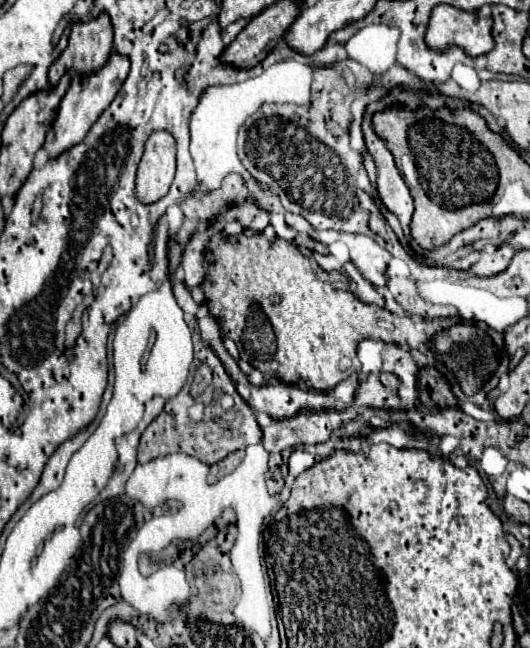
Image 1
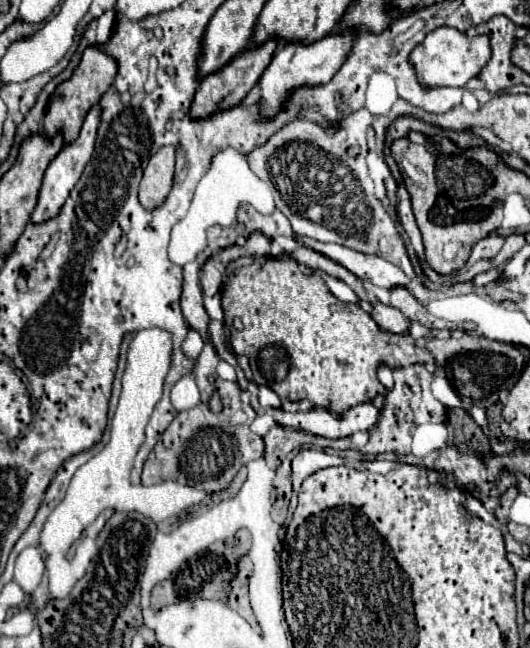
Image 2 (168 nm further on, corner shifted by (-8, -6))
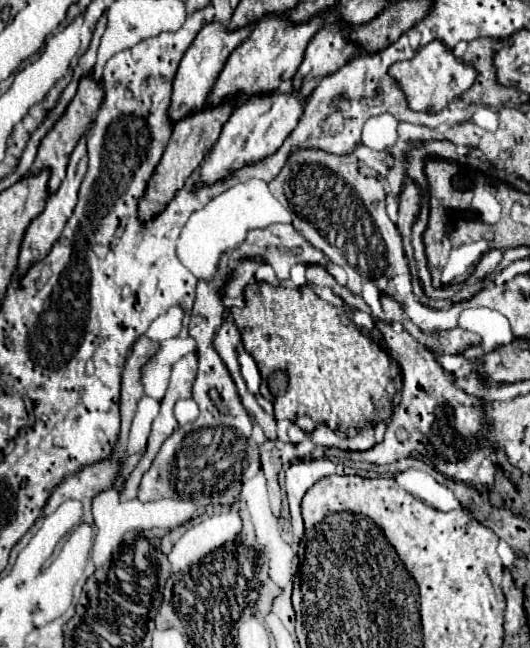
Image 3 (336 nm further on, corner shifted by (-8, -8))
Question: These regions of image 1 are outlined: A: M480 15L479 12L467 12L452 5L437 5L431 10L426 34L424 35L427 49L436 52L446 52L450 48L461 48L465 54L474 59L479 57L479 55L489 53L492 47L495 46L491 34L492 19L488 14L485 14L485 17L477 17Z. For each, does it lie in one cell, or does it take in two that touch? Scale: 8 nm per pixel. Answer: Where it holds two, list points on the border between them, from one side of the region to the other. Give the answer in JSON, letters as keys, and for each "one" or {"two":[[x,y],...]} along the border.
{"A":"one"}

